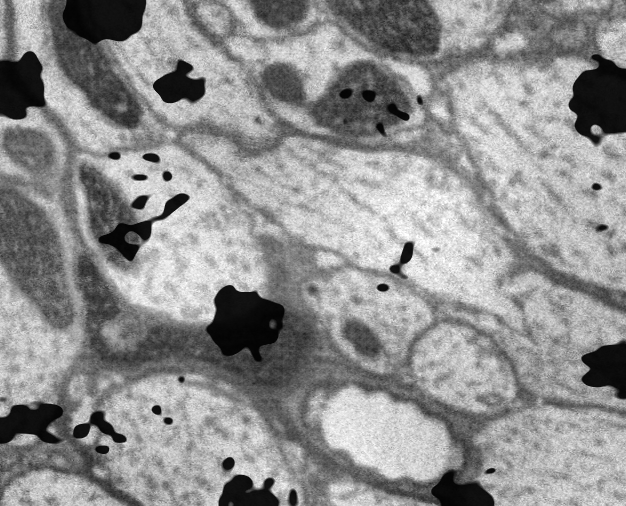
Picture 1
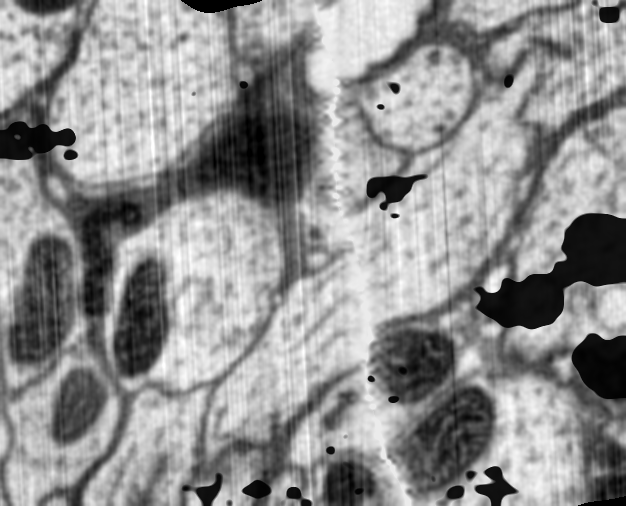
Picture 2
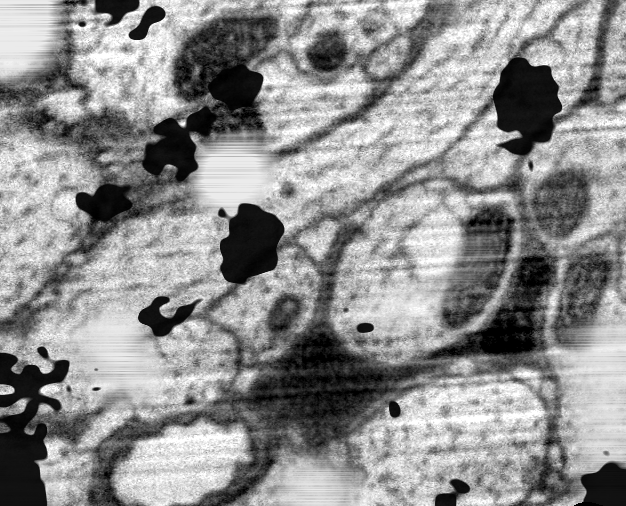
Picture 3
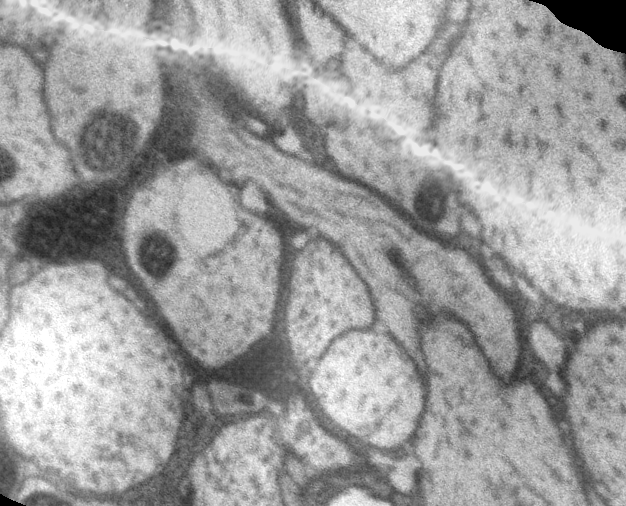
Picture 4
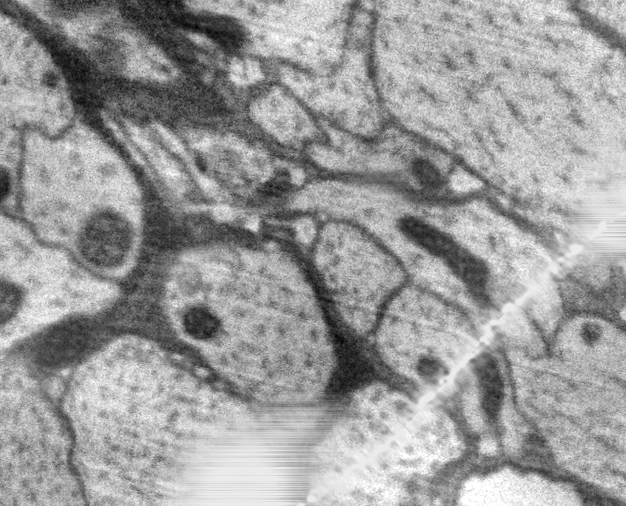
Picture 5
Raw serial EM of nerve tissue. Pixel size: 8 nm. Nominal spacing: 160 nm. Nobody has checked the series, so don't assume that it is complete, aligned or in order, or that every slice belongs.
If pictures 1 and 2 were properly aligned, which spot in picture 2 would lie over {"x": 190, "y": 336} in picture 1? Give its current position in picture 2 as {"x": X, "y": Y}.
{"x": 176, "y": 211}

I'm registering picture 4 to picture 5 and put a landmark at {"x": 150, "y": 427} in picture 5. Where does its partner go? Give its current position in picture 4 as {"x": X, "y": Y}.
{"x": 76, "y": 345}

